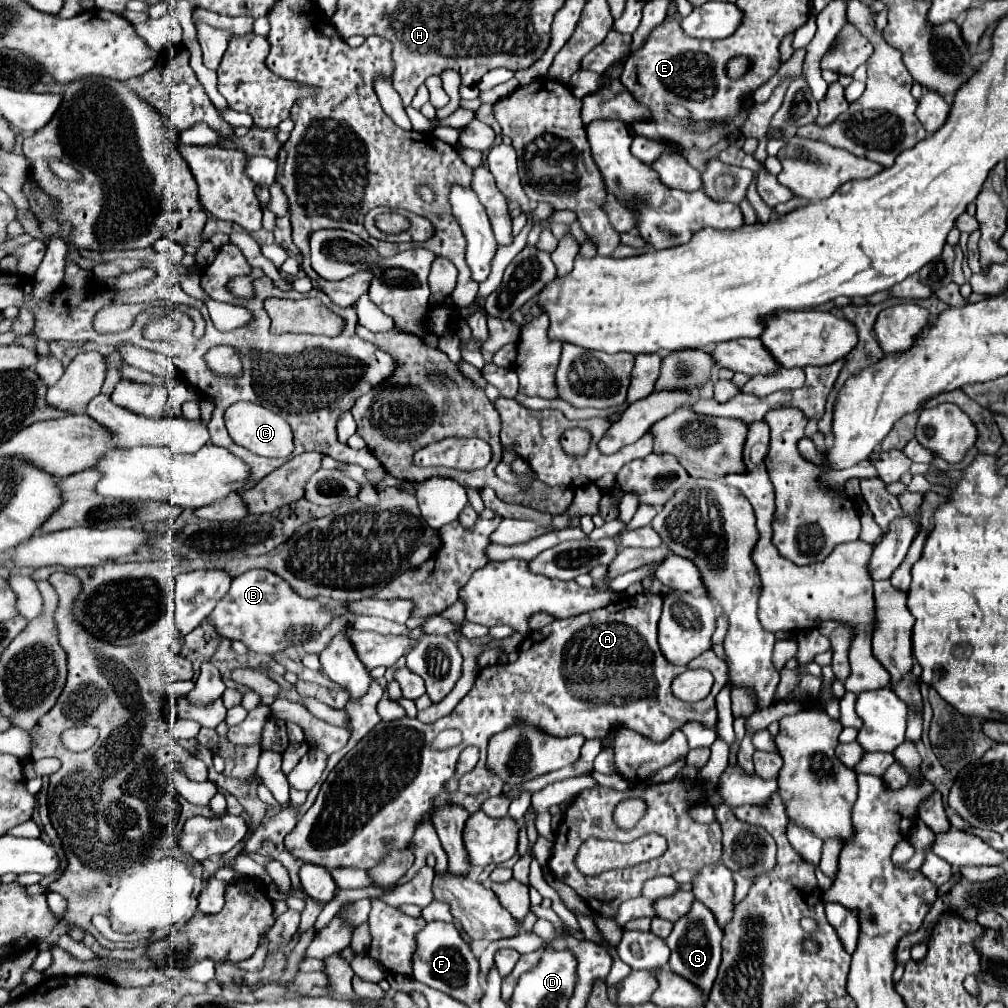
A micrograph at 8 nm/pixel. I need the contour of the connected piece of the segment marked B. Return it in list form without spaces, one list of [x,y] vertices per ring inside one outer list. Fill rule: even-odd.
[[[251,569],[239,577],[233,577],[227,595],[217,603],[207,621],[221,637],[239,639],[251,651],[275,655],[289,645],[303,645],[317,637],[321,629],[329,625],[317,625],[315,621],[333,621],[335,615],[317,599],[305,599],[291,589],[285,579],[273,575],[267,569]]]

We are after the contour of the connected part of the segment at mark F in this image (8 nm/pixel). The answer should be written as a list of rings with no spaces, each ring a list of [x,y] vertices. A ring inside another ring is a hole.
[[[431,921],[415,935],[415,941],[417,951],[413,953],[413,977],[417,981],[443,991],[461,1003],[479,1003],[483,997],[483,987],[479,983],[479,963],[453,923]]]

